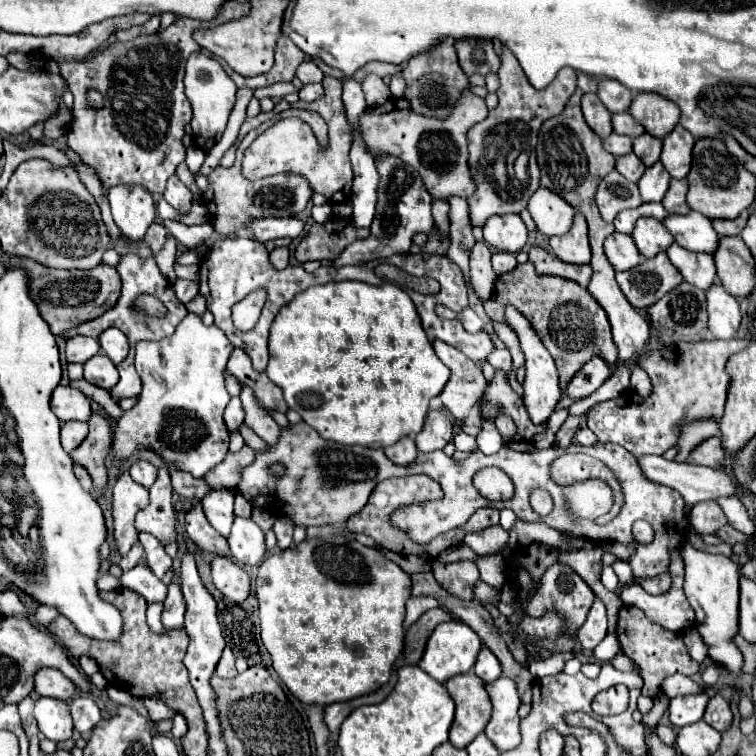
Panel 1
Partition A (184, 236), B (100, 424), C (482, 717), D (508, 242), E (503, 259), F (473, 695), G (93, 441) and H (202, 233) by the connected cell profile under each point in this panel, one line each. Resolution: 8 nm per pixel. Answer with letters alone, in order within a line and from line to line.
A H
B G
C F
D
E

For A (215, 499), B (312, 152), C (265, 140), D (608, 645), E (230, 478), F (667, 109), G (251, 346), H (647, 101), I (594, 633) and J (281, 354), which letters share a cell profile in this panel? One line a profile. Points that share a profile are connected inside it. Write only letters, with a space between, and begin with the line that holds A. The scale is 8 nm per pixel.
A
B C
D
E
F H
G
I
J

